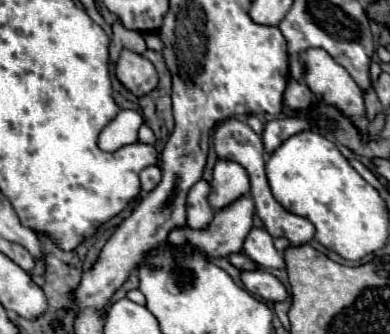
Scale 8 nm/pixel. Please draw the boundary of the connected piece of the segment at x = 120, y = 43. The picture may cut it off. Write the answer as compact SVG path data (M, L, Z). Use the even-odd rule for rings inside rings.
M113 23L113 47L117 51L129 49L129 51L135 51L135 53L141 53L141 55L147 51L143 35L139 31L125 29L121 23Z

